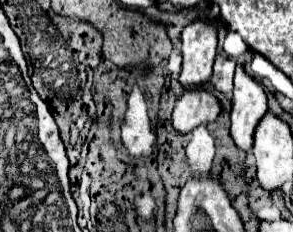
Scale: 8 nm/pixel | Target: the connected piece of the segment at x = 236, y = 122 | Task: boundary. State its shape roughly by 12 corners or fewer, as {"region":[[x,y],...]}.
{"region":[[239,65],[231,99],[231,139],[249,153],[267,95]]}

